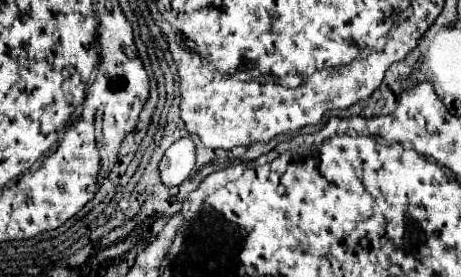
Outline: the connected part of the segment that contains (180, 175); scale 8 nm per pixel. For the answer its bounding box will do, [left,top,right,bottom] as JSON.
[160,135,196,187]

